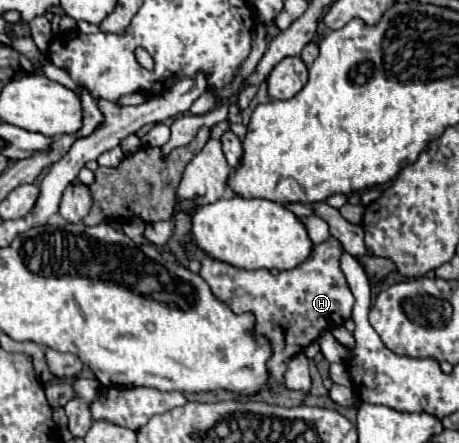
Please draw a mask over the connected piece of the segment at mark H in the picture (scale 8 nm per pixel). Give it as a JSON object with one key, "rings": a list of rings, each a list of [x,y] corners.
{"rings":[[[328,238],[314,246],[308,262],[300,264],[300,268],[280,272],[276,278],[268,270],[240,270],[210,256],[202,258],[200,276],[208,282],[212,294],[234,314],[252,312],[256,320],[254,332],[268,340],[272,350],[266,362],[268,386],[278,386],[282,382],[290,358],[316,342],[322,330],[328,330],[330,324],[336,326],[336,322],[344,324],[352,316],[354,296],[340,268],[342,254],[342,244],[336,238]]]}

